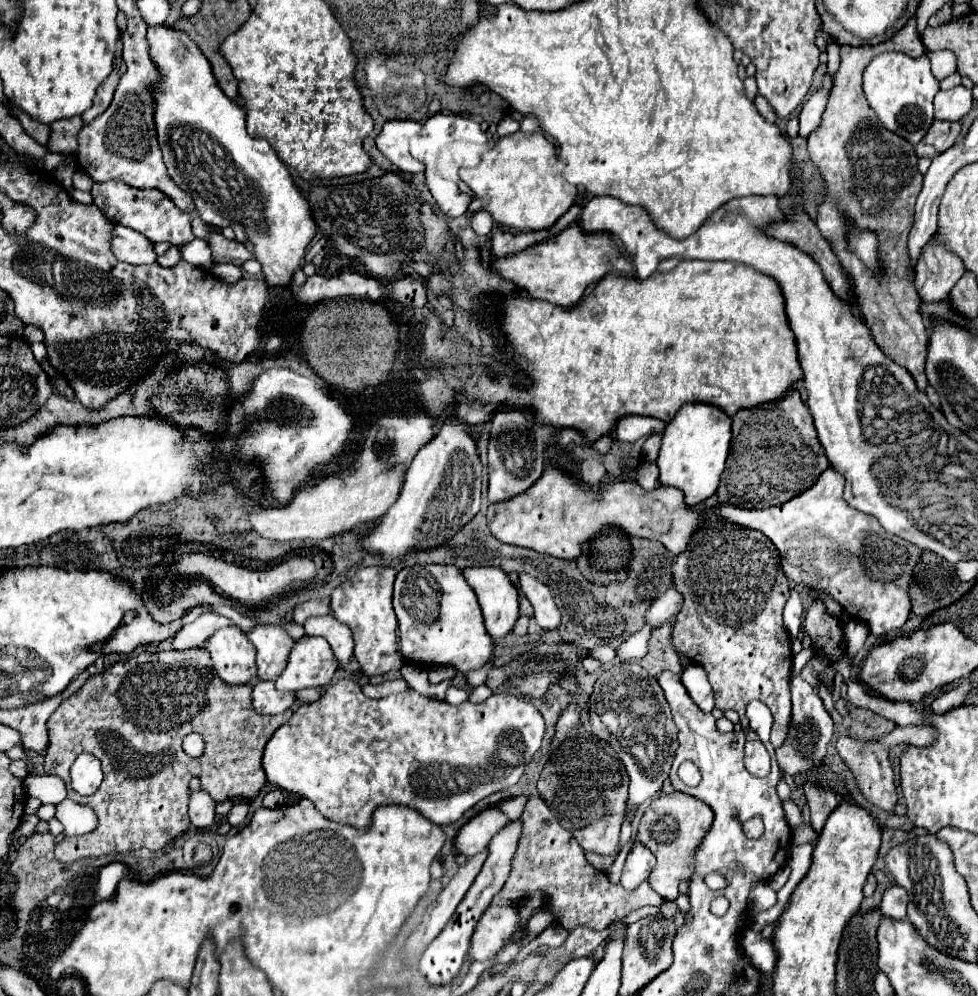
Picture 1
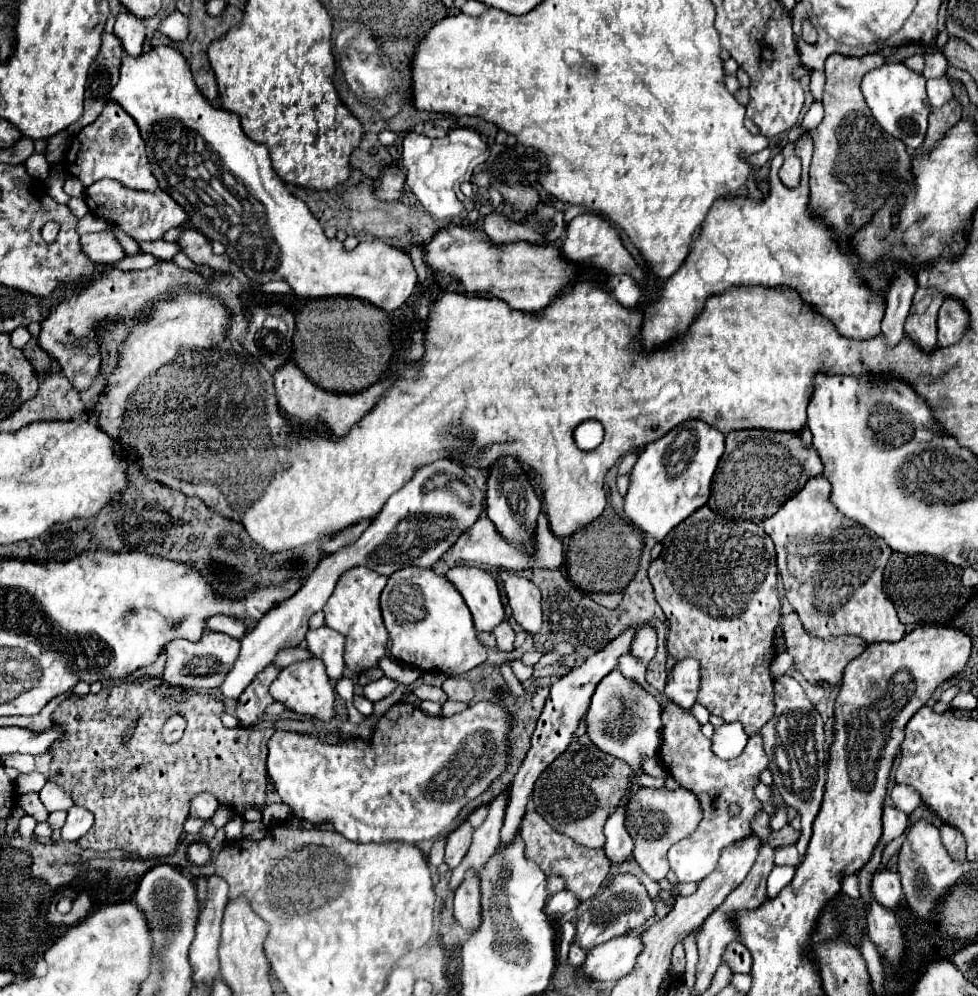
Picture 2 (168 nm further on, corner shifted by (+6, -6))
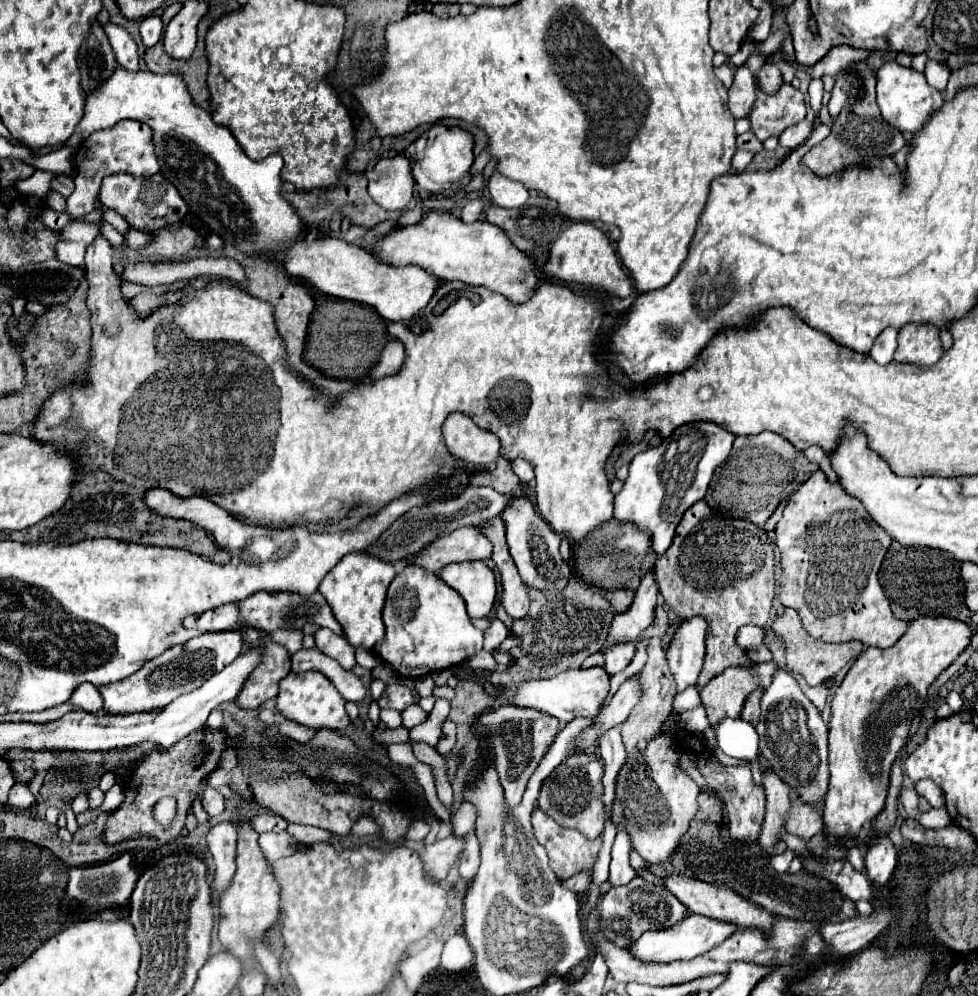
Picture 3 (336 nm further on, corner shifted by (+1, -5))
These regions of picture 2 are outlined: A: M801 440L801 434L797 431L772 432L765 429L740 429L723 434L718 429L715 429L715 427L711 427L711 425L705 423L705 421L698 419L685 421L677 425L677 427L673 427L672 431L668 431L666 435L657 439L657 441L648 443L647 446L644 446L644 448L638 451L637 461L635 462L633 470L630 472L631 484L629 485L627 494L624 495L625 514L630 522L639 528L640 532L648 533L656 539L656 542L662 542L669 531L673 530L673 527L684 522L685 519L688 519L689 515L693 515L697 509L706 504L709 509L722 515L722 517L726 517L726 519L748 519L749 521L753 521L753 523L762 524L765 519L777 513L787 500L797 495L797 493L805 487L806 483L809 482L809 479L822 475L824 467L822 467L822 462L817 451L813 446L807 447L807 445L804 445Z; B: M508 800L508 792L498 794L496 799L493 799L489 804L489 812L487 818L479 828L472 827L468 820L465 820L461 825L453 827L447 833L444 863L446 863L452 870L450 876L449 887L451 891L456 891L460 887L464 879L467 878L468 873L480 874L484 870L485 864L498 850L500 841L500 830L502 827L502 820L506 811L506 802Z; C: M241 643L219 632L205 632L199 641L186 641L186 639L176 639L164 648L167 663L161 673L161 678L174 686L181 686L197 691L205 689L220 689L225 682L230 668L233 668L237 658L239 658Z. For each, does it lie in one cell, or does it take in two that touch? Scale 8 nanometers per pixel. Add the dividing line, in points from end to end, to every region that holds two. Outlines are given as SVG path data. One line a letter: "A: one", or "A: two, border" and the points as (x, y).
A: two, border (725, 434), (724, 449), (711, 477), (707, 503)
B: two, border (474, 828), (472, 842), (467, 853), (451, 869)
C: one

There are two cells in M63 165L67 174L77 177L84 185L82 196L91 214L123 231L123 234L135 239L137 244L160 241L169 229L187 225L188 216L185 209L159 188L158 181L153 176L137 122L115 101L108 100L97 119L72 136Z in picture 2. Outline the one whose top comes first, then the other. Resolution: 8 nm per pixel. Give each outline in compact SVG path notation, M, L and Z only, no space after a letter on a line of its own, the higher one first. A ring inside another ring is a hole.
M108 100L97 119L72 136L63 165L67 174L77 177L85 188L108 178L118 181L130 190L153 193L160 189L151 171L146 146L137 122L115 101Z
M106 178L85 188L82 196L91 210L91 214L123 231L123 234L135 239L137 244L160 241L164 239L165 233L168 233L169 229L185 226L188 222L185 209L161 189L157 189L153 193L130 190L123 187L118 181Z

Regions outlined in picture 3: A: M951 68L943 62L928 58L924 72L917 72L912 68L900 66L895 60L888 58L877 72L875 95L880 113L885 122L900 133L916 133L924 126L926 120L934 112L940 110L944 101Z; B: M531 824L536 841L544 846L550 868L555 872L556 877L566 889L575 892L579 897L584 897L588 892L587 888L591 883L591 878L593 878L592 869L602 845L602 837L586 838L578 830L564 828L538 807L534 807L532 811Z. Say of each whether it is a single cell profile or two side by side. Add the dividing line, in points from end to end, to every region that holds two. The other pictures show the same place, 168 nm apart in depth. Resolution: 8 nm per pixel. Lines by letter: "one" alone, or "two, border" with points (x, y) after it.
A: two, border (923, 73), (927, 83), (943, 94)
B: two, border (591, 870), (589, 868), (582, 868), (561, 881)

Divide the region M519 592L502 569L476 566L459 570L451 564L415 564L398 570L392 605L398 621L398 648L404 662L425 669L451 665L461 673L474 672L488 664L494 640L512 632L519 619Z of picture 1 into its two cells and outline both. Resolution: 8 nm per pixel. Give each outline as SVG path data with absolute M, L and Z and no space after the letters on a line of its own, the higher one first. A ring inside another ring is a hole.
M415 564L398 570L392 605L398 621L398 648L404 662L425 669L451 665L461 673L488 664L495 647L485 630L475 593L462 570L451 564Z
M476 566L462 570L470 588L475 593L484 619L485 630L492 639L500 639L512 632L519 619L519 592L502 569L489 566Z

